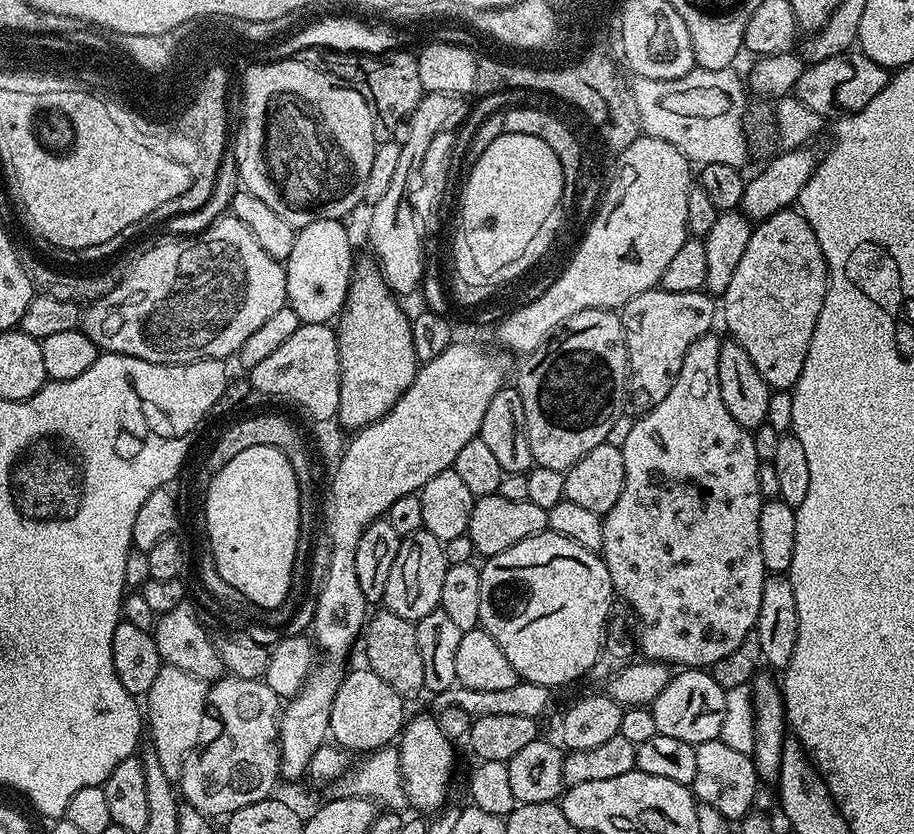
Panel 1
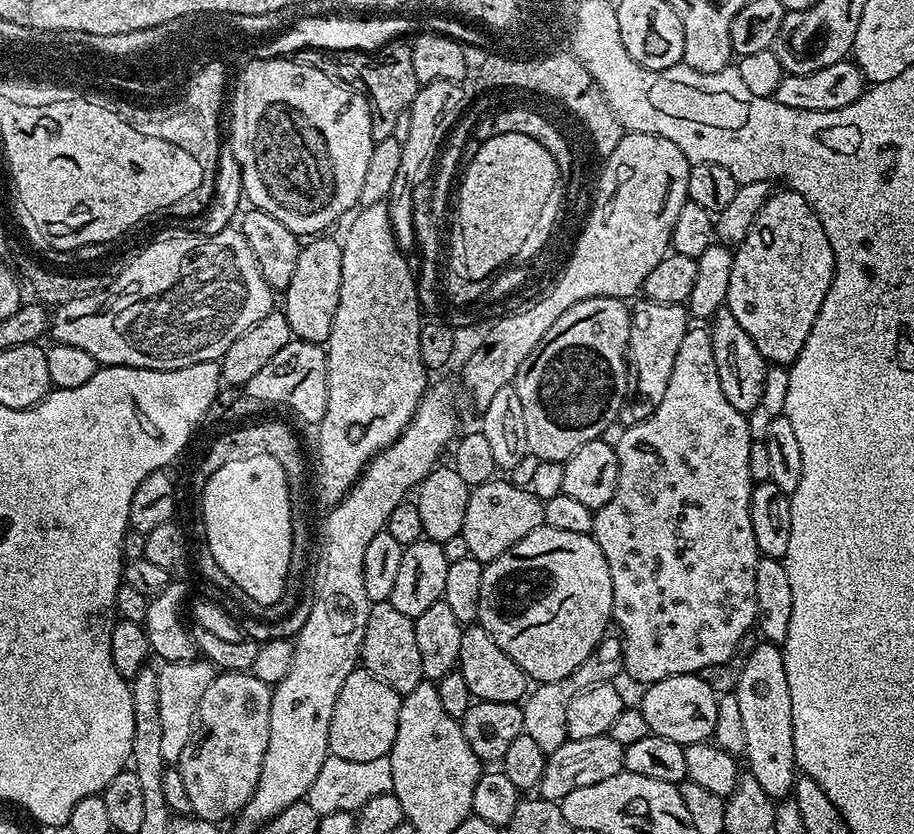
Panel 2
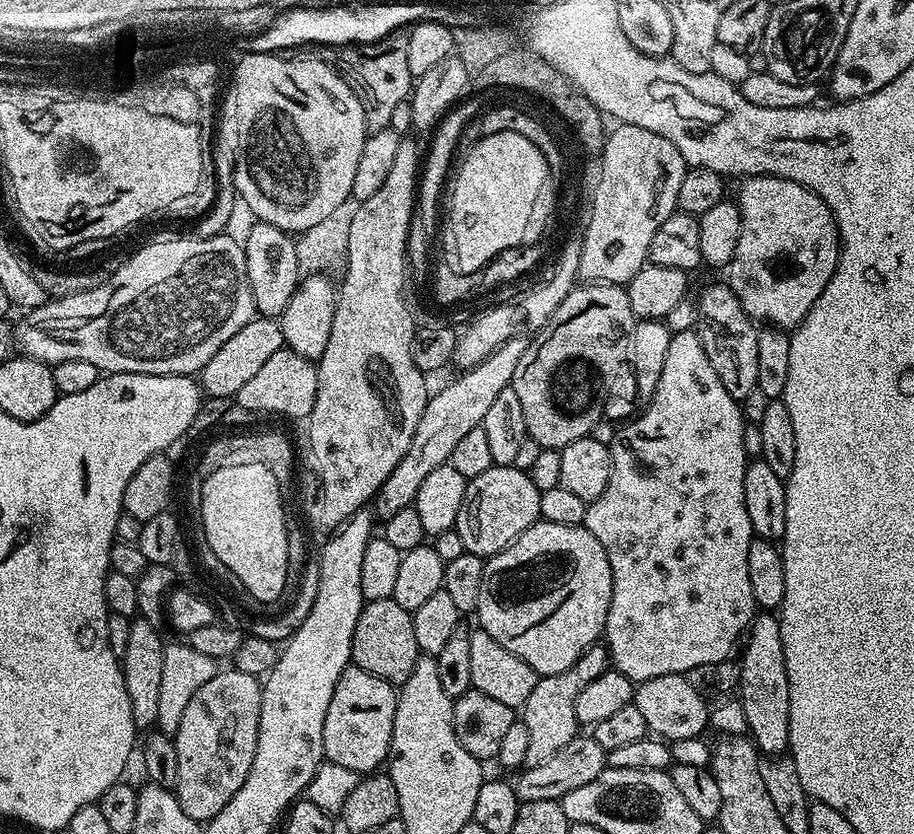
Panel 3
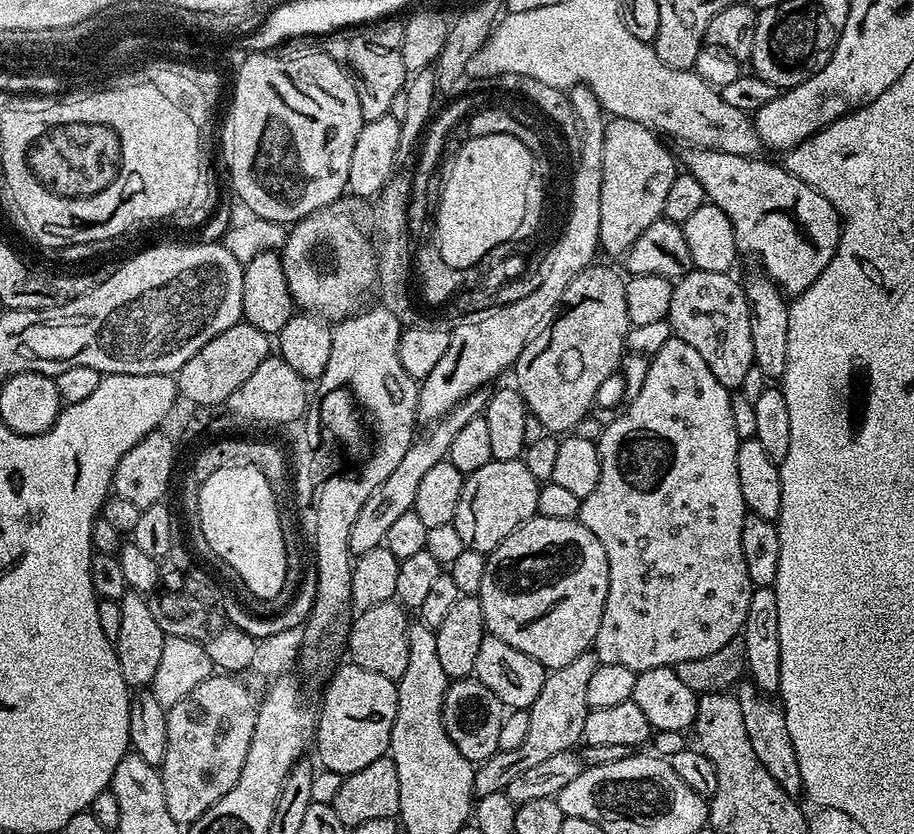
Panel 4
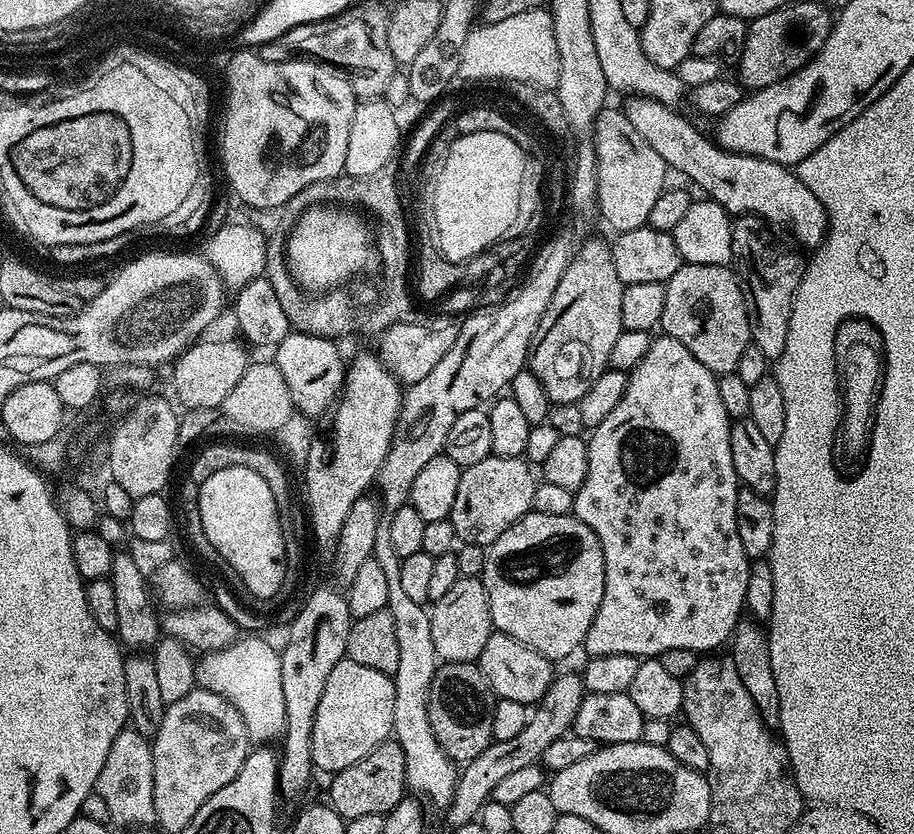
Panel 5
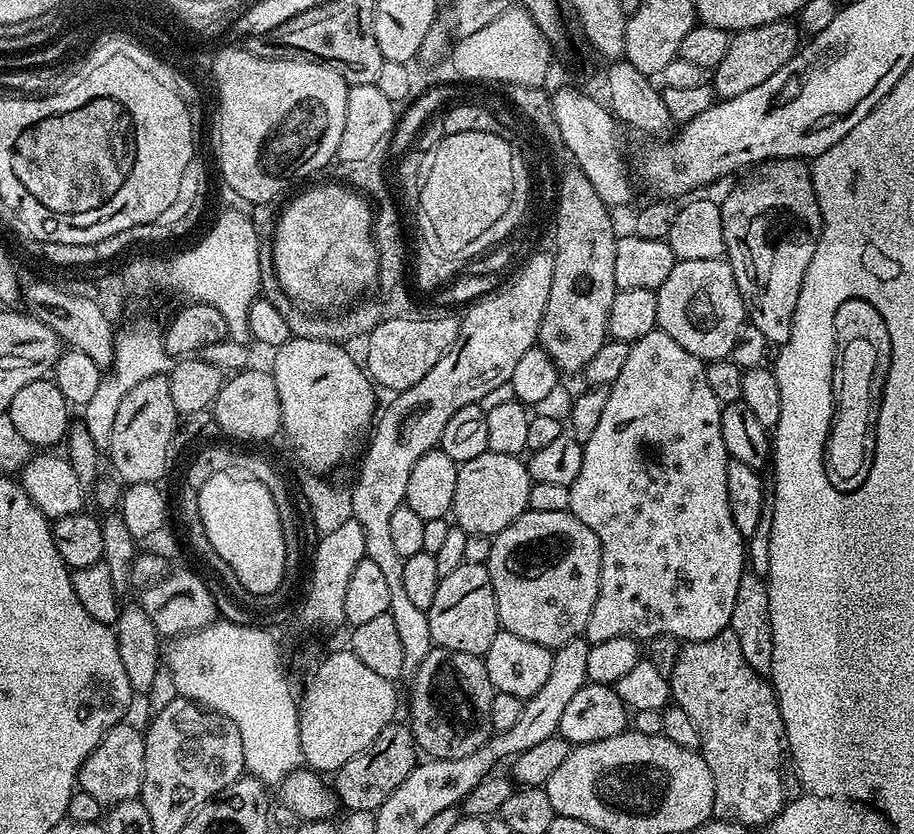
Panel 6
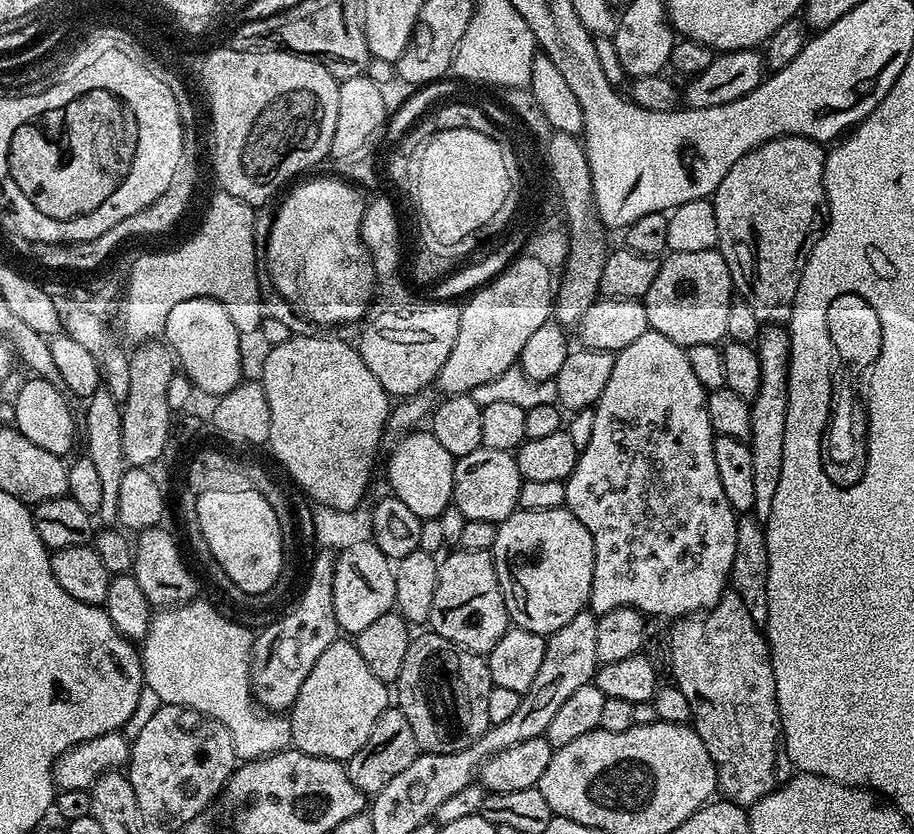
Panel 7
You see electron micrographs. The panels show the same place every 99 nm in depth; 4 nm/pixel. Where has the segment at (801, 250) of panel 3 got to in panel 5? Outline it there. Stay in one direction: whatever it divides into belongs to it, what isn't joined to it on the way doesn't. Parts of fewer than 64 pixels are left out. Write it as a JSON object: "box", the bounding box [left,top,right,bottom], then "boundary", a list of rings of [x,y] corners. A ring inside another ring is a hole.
{"box":[622,98,828,250],"boundary":[[[643,98],[629,101],[628,105],[623,105],[622,111],[626,118],[630,118],[634,130],[650,142],[650,147],[665,160],[673,173],[681,172],[686,179],[693,180],[707,199],[721,204],[733,217],[759,216],[769,225],[777,224],[792,232],[793,238],[809,250],[824,243],[824,237],[828,235],[826,210],[822,202],[802,186],[791,167],[757,156],[727,152],[715,139],[708,137],[707,140],[686,117],[679,116],[673,105]]]}

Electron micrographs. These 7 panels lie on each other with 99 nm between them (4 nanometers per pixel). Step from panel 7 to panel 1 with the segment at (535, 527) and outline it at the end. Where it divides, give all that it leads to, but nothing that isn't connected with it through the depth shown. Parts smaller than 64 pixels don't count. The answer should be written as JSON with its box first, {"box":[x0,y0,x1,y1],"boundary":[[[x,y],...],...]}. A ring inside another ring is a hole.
{"box":[479,530,614,690],"boundary":[[[551,530],[522,538],[510,550],[487,557],[479,565],[482,578],[482,610],[479,627],[502,646],[517,677],[538,686],[559,690],[563,684],[587,677],[604,647],[604,629],[614,611],[614,593],[603,555],[578,546],[570,538]]]}

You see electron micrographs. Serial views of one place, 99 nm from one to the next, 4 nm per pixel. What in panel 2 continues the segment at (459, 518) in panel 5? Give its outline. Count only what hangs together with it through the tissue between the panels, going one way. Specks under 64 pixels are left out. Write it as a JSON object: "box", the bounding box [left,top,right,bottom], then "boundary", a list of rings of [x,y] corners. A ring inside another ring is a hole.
{"box":[460,478,544,564],"boundary":[[[493,478],[484,484],[475,485],[469,491],[466,502],[466,518],[462,522],[460,535],[466,538],[468,555],[489,564],[498,554],[506,554],[510,546],[522,542],[530,530],[544,523],[544,501],[540,500],[527,487],[519,488],[508,480]]]}

